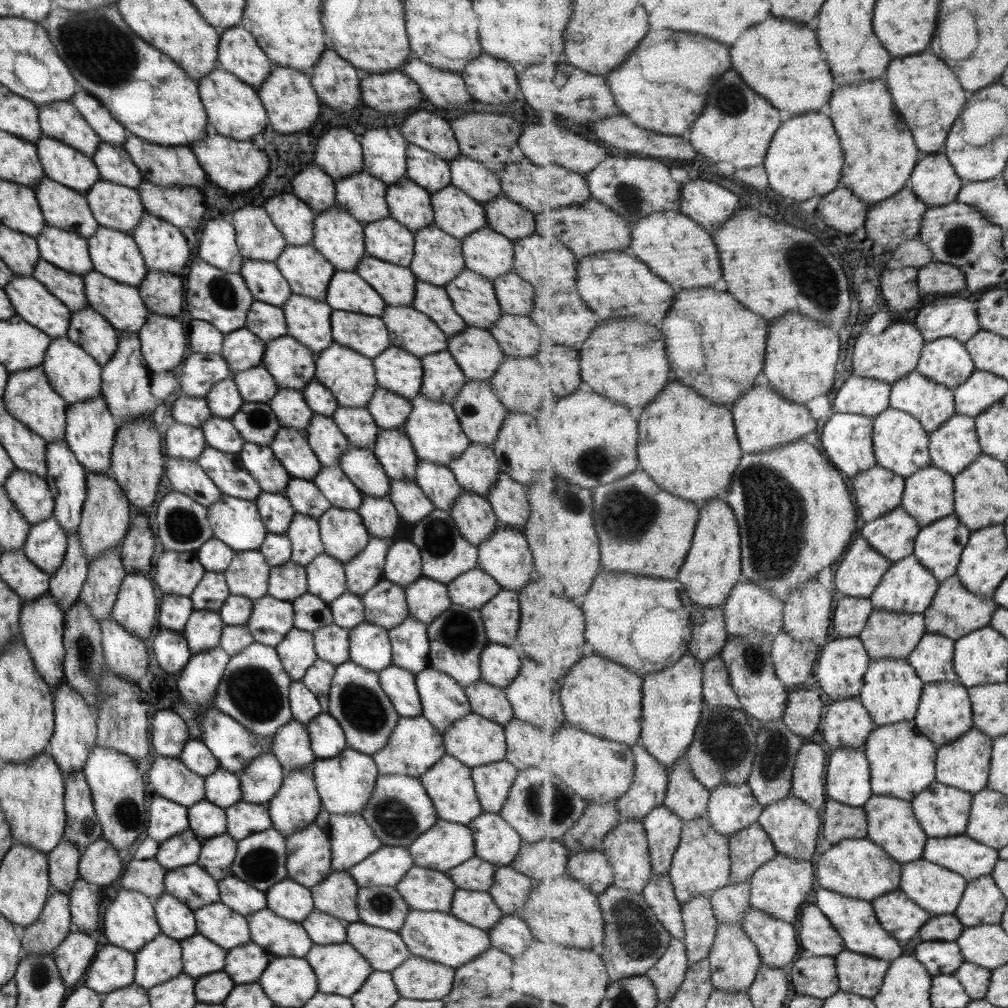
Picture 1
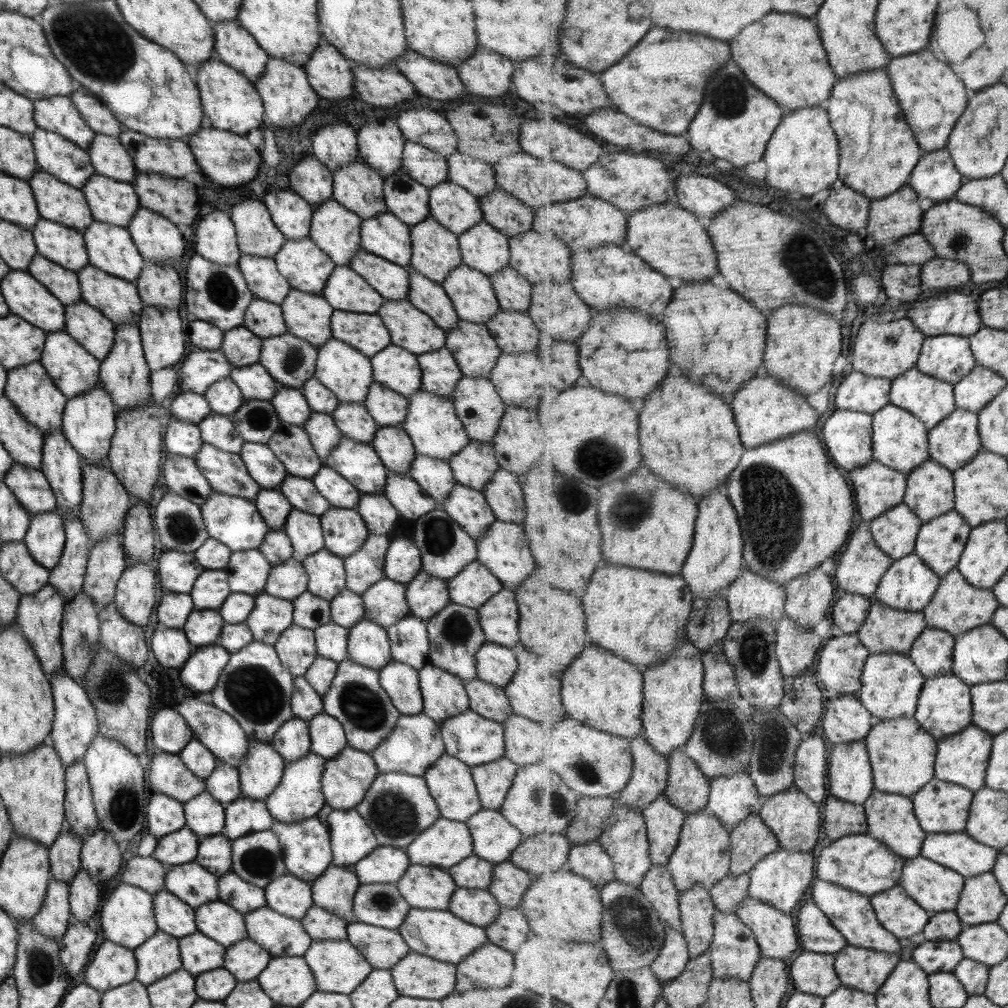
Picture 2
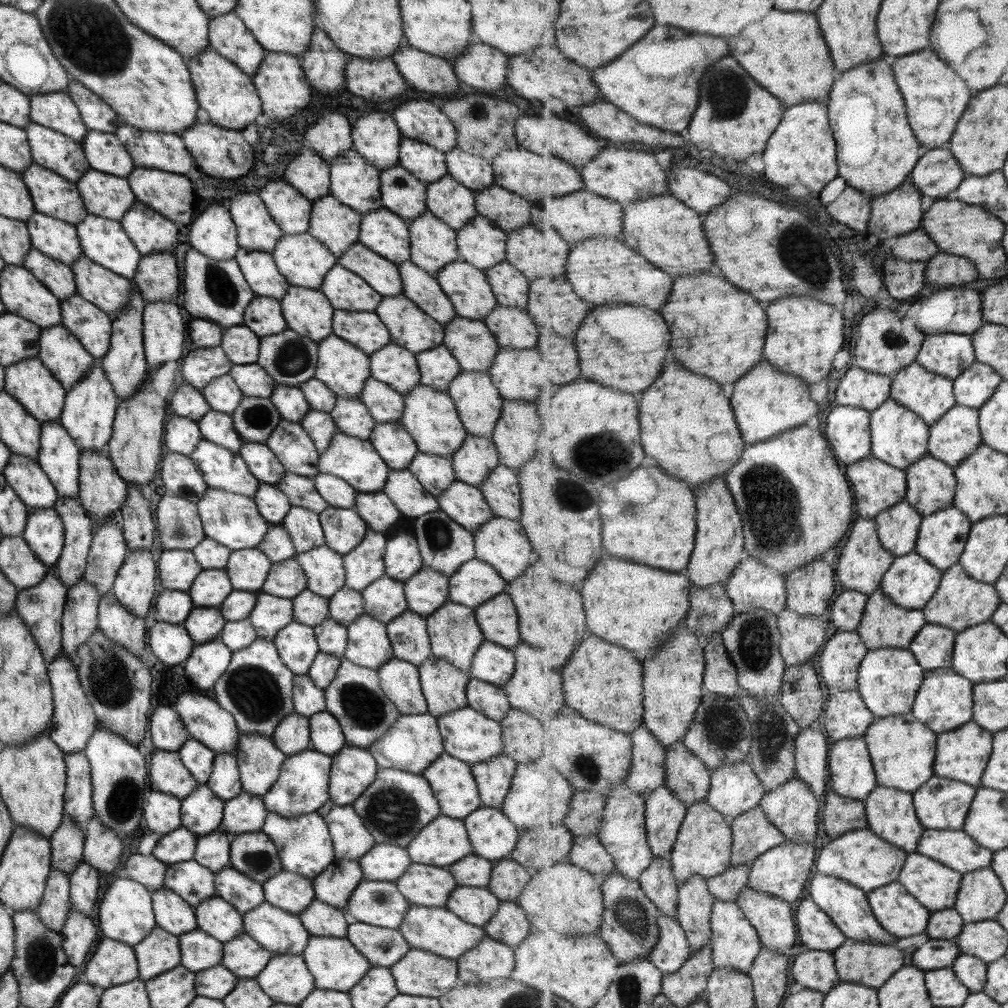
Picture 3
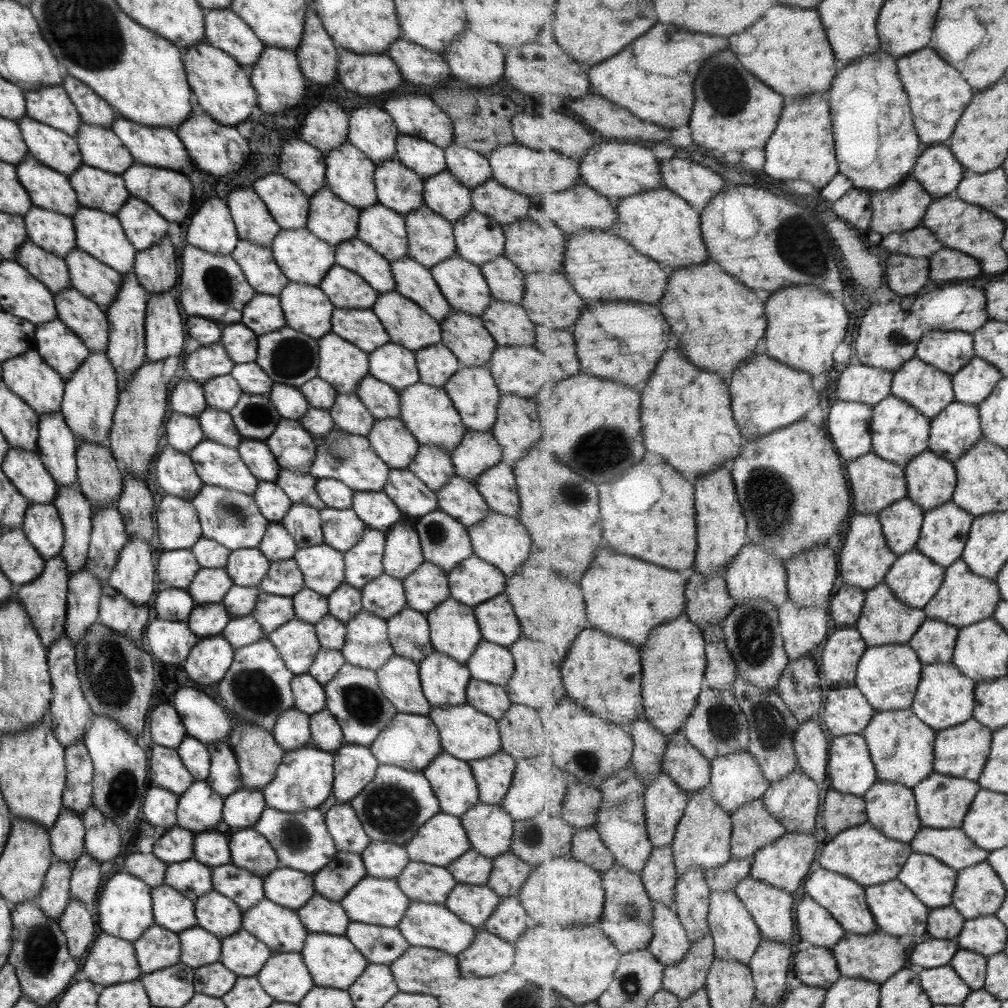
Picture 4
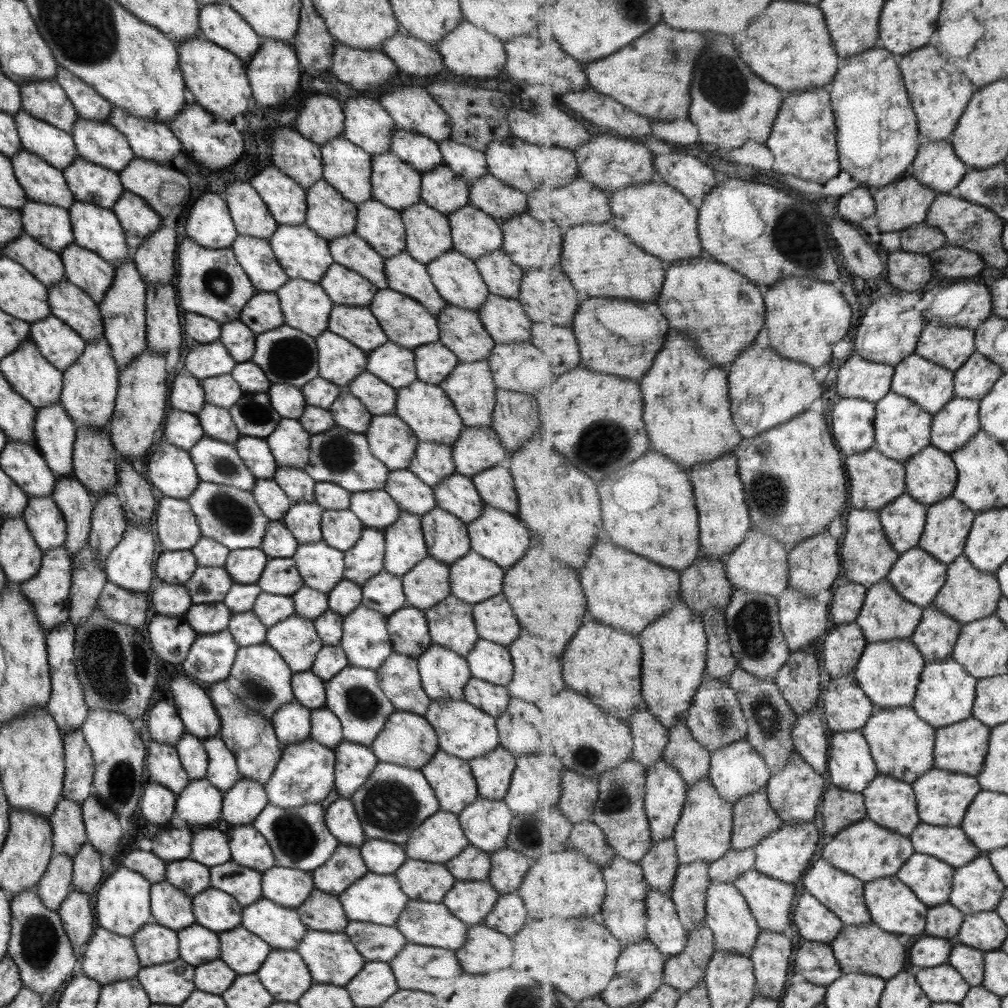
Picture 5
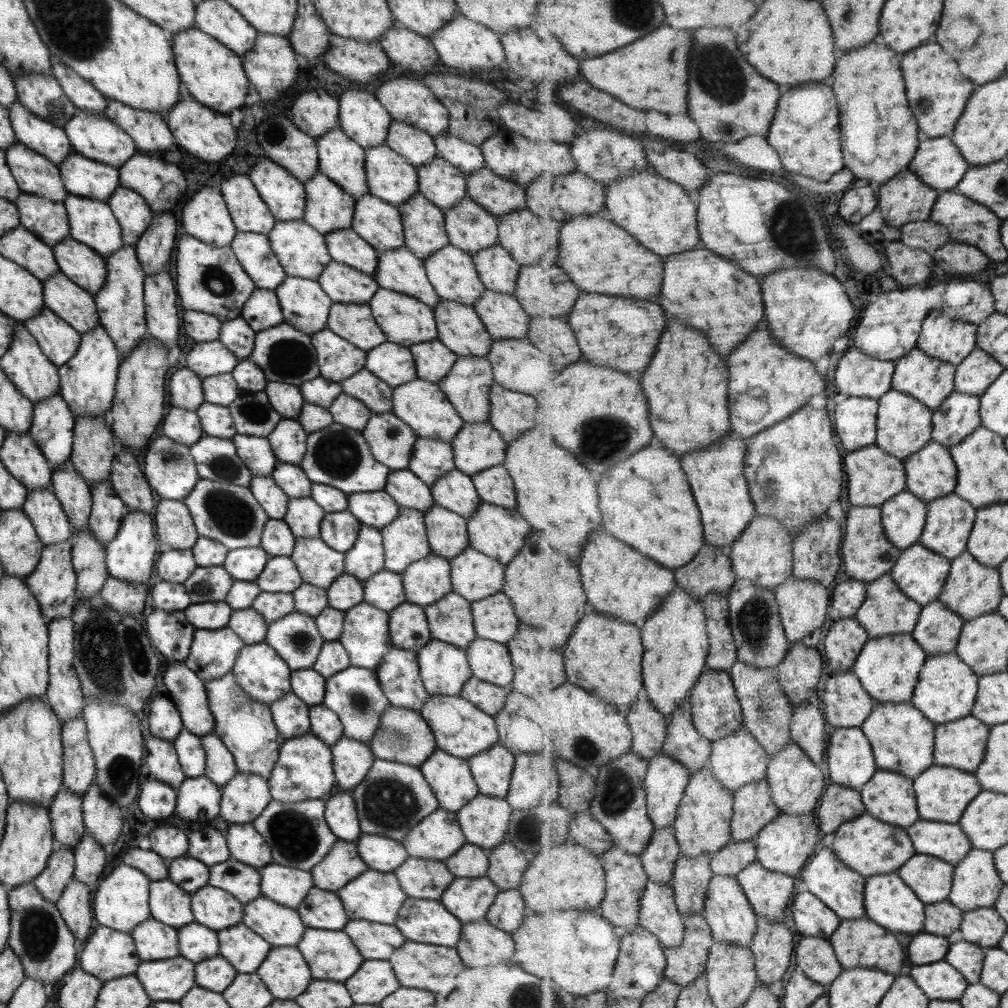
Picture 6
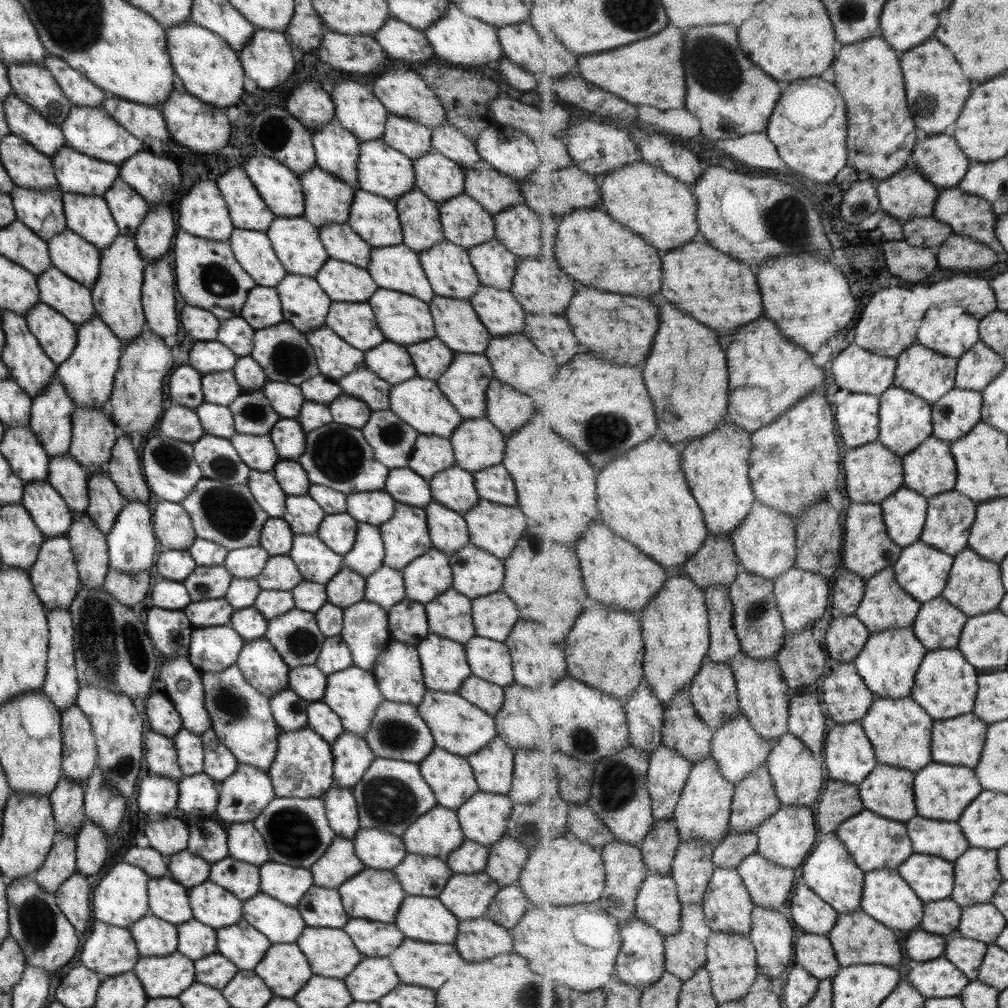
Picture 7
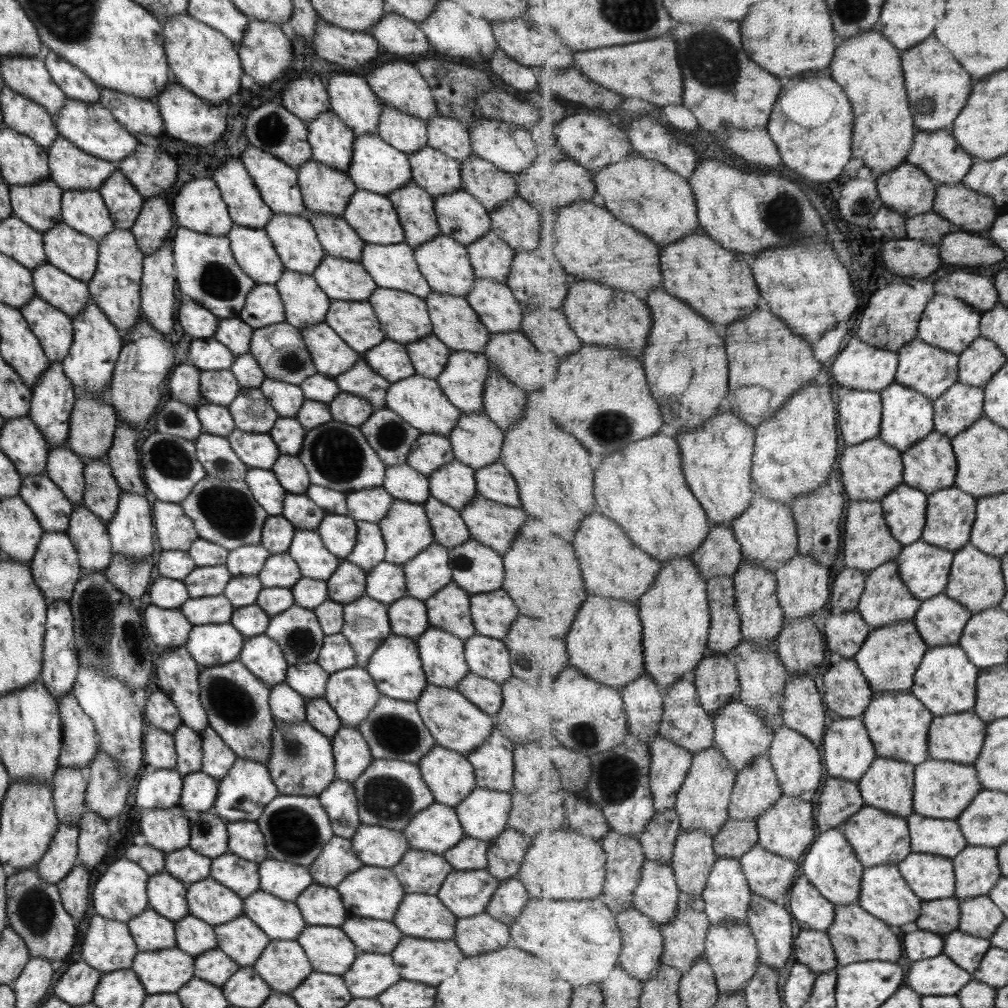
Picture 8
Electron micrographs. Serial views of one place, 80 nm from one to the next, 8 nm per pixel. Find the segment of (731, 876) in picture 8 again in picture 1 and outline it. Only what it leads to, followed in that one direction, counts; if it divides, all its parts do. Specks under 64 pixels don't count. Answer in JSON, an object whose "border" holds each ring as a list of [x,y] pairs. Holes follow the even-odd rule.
{"border":[[[721,921],[718,923],[716,941],[708,956],[712,967],[712,983],[723,991],[748,991],[749,987],[756,981],[756,976],[763,965],[760,950],[741,924],[727,924],[721,923]]]}

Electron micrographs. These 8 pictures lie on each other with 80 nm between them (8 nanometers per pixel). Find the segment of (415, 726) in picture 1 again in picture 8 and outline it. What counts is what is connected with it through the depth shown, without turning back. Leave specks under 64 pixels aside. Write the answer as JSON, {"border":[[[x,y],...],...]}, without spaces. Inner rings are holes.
{"border":[[[381,694],[367,718],[358,724],[357,730],[365,739],[373,759],[397,759],[416,764],[435,745],[434,738],[420,719],[415,703],[393,700]]]}

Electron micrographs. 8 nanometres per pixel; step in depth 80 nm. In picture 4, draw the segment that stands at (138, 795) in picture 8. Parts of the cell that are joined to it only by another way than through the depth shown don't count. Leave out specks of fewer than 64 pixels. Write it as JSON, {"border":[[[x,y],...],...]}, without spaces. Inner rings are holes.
{"border":[[[147,787],[141,812],[143,821],[156,831],[167,831],[176,826],[177,796],[156,787]]]}

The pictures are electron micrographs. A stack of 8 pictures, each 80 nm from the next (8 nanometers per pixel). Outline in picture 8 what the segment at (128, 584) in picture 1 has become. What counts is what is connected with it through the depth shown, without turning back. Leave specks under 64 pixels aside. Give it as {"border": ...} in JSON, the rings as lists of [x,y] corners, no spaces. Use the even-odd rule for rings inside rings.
{"border":[[[122,492],[106,531],[112,554],[120,554],[126,560],[151,558],[154,531],[151,508],[145,497]]]}

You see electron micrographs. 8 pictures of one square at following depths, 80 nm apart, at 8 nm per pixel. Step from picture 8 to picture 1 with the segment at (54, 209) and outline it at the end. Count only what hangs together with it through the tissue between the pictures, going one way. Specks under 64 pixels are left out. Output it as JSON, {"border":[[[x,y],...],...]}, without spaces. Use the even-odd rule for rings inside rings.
{"border":[[[45,225],[35,240],[40,258],[59,270],[80,277],[92,271],[87,241],[78,234]]]}

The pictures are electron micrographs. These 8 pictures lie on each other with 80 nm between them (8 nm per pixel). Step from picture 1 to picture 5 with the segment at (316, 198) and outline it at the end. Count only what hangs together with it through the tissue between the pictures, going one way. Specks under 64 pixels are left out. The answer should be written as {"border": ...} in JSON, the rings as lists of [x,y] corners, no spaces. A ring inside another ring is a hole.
{"border":[[[275,128],[271,132],[269,144],[274,167],[293,179],[303,190],[322,179],[321,153],[318,145],[289,128]]]}

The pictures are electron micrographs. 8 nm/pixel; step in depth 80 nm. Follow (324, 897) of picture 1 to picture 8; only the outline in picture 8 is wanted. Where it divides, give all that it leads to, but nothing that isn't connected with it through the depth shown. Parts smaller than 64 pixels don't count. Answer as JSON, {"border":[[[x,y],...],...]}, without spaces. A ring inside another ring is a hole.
{"border":[[[333,836],[308,869],[313,883],[335,888],[347,874],[361,867],[361,861],[351,850],[350,840]]]}

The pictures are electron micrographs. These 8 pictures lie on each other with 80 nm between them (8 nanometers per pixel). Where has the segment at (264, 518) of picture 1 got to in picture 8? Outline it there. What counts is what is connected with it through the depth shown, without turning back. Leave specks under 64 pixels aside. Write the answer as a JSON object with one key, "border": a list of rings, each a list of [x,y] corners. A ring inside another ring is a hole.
{"border":[[[248,468],[244,481],[251,491],[253,500],[261,506],[268,516],[279,516],[286,490],[276,481],[270,470]]]}

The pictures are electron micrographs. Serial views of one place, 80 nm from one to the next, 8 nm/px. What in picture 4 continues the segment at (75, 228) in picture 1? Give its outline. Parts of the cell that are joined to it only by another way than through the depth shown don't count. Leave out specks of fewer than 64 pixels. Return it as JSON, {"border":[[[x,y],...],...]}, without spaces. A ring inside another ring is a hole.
{"border":[[[28,155],[14,167],[20,186],[26,190],[32,206],[58,212],[67,218],[72,218],[77,212],[80,204],[68,177]]]}

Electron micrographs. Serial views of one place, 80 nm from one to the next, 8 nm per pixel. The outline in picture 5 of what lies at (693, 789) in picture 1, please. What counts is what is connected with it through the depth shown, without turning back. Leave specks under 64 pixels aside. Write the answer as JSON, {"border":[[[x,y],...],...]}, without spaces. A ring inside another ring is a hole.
{"border":[[[685,717],[670,729],[663,759],[681,773],[689,787],[697,785],[699,780],[707,780],[712,768],[711,752],[693,736]]]}

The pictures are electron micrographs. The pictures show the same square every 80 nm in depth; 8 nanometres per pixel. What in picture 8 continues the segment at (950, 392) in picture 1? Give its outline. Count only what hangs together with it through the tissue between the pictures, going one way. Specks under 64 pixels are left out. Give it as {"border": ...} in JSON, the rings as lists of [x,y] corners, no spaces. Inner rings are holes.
{"border":[[[915,338],[906,344],[898,354],[900,355],[900,366],[896,382],[921,391],[921,394],[928,395],[934,401],[960,380],[960,356],[953,352],[941,350],[940,347],[931,346],[921,339]]]}

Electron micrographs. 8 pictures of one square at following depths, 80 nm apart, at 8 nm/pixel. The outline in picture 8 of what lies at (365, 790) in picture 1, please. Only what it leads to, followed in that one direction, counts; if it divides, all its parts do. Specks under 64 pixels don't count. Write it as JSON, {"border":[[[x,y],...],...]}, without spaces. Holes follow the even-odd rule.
{"border":[[[342,725],[330,743],[334,758],[334,778],[351,785],[373,759],[369,747],[357,728]]]}

